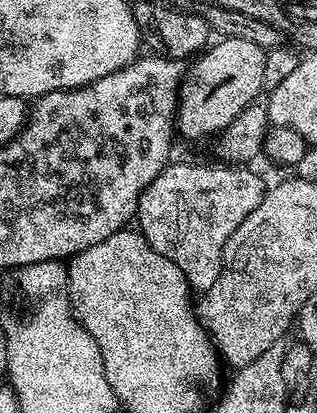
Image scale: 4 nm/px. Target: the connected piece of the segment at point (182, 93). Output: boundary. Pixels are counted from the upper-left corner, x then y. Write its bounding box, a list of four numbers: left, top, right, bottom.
[176,38,266,142]

